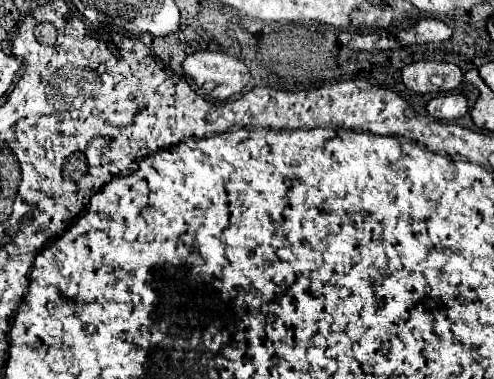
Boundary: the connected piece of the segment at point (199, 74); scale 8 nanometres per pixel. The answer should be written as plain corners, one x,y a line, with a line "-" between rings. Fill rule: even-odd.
212,50
194,52
182,68
206,96
218,102
240,94
250,80
250,72
240,60

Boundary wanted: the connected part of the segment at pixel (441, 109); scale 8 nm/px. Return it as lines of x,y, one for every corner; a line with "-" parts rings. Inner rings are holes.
444,94
428,102
428,114
436,120
458,120
468,112
468,102
462,94

